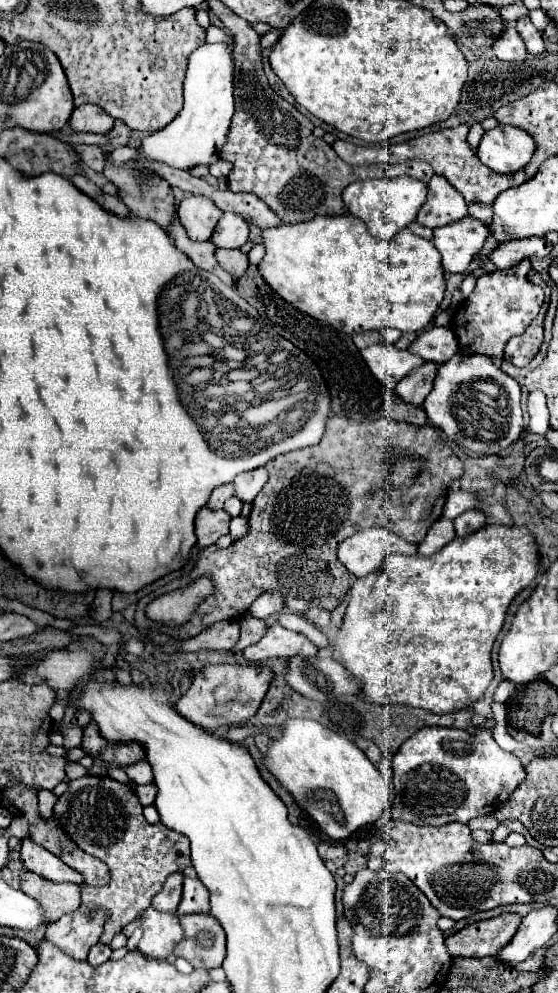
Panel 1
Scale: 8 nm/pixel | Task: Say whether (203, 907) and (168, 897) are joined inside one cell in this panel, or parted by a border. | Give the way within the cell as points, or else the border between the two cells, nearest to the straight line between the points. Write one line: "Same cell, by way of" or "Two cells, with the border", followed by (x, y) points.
Two cells, with the border (177, 914), (178, 905), (180, 904), (182, 898), (183, 880), (185, 877)

